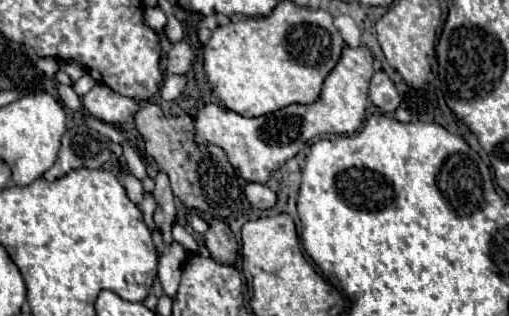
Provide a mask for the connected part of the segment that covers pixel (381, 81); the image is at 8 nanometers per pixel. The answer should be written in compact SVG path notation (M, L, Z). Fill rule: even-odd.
M377 71L373 75L369 97L383 113L393 113L401 103L401 95L397 93L395 83L387 77L385 71Z

